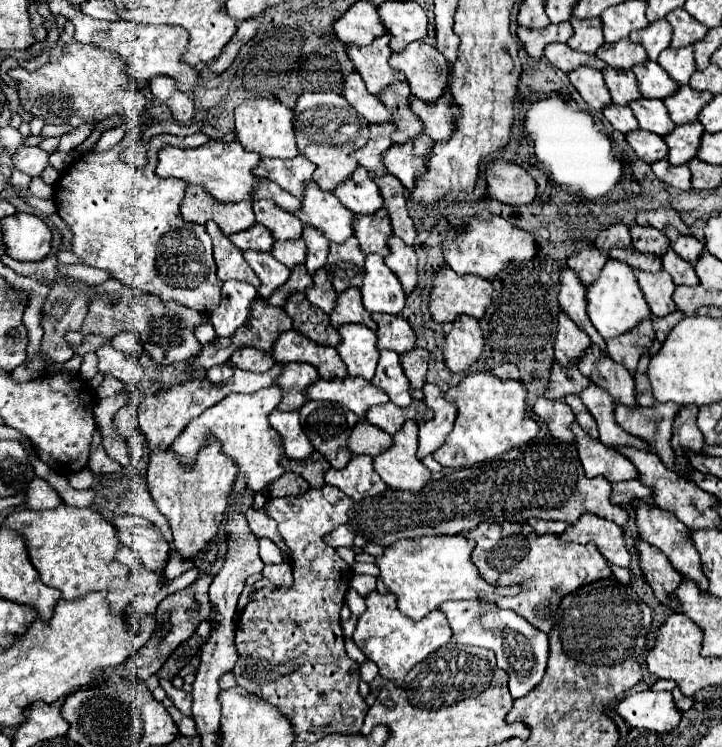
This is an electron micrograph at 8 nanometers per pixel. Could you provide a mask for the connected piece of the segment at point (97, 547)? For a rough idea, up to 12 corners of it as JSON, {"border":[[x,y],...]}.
{"border":[[69,505],[7,515],[47,587],[131,603],[117,531]]}

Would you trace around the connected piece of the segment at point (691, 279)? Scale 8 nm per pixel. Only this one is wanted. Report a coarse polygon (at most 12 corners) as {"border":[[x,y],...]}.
{"border":[[673,249],[663,253],[663,269],[675,285],[699,285],[693,265]]}

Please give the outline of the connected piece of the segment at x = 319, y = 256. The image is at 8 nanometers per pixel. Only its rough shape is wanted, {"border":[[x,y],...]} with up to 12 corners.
{"border":[[305,225],[305,265],[313,275],[325,265],[329,241],[319,229]]}

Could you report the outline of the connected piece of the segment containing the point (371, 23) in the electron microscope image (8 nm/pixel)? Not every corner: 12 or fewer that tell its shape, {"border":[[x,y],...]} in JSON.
{"border":[[357,1],[333,23],[345,45],[385,35],[377,7]]}

